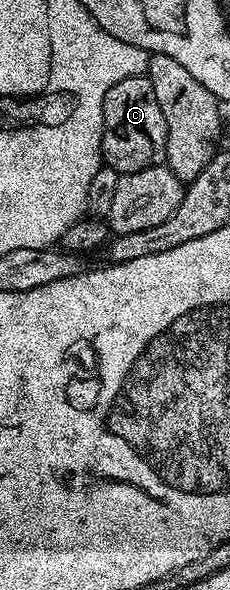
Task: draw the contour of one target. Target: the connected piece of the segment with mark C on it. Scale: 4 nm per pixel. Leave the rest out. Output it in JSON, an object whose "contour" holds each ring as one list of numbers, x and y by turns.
{"contour":[[148,76,115,83,101,102,101,156,104,164,119,174,134,173,162,164,166,151,167,119,163,119,163,107,159,107,159,99,155,99,155,87,151,87]]}

